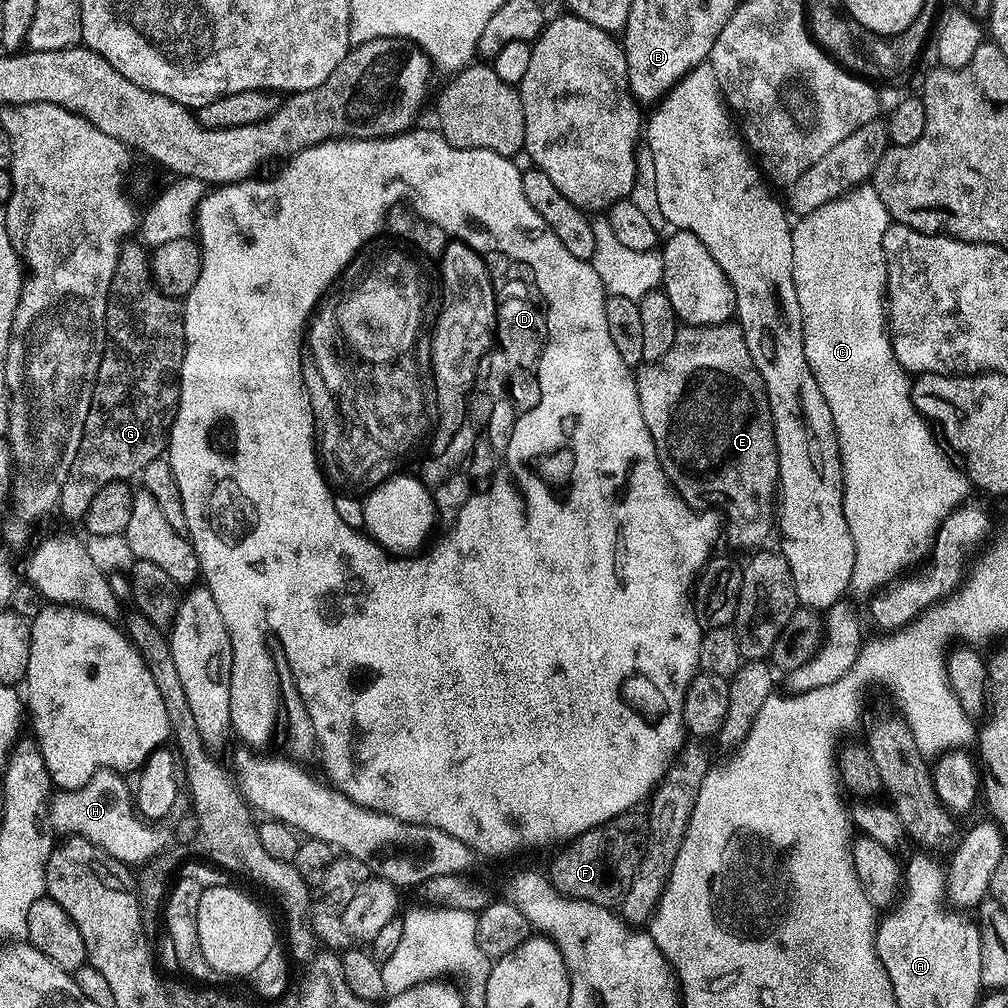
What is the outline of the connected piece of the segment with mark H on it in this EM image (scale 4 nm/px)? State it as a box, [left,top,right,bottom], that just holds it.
[50,768,170,866]

